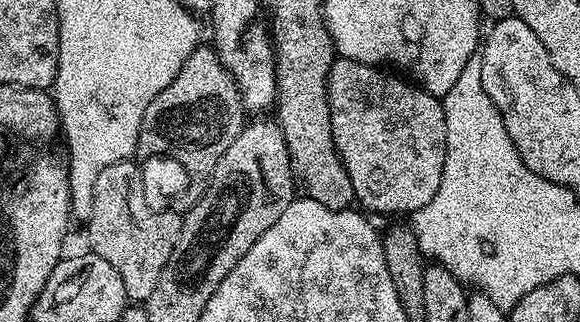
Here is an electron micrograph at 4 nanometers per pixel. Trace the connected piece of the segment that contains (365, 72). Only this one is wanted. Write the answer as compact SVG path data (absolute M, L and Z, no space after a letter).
M338 56L329 68L328 75L325 76L325 90L329 96L331 135L339 159L351 179L356 204L362 210L370 214L412 215L416 209L431 203L435 191L439 191L439 179L443 179L443 159L447 139L445 107L442 98L433 97L420 85L392 75L397 76L384 68L364 65L352 61L350 57Z

